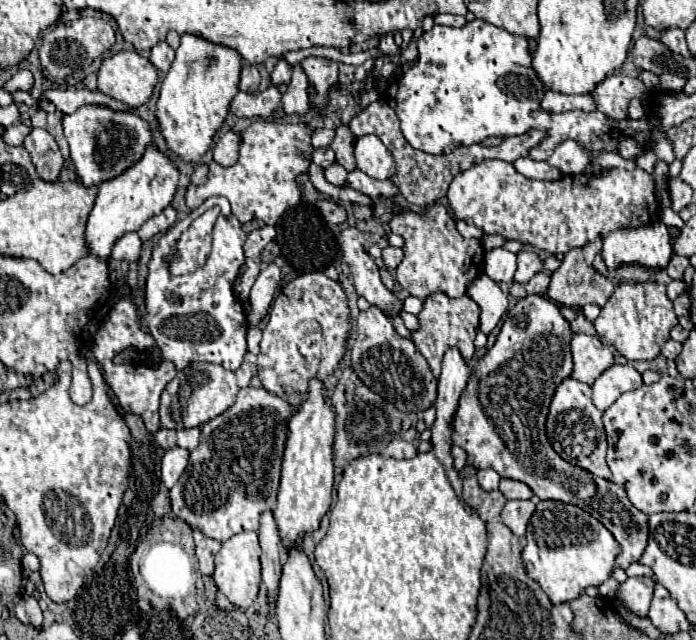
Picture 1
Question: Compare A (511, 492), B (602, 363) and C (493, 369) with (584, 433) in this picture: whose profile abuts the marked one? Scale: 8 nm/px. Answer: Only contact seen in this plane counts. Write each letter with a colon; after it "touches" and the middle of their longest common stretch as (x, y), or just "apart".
A: apart
B: touches (580, 381)
C: touches (555, 450)

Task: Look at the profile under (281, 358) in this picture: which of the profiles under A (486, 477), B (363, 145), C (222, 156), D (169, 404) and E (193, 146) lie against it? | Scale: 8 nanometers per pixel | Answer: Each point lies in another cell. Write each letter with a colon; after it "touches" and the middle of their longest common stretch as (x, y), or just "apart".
A: apart
B: apart
C: apart
D: touches (256, 365)
E: apart

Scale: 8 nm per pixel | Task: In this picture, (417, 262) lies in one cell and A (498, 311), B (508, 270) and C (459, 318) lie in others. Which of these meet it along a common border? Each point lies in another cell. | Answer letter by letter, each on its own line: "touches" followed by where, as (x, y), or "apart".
A: touches (473, 282)
B: touches (483, 263)
C: touches (445, 295)

